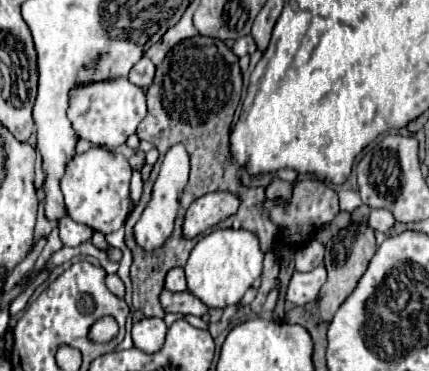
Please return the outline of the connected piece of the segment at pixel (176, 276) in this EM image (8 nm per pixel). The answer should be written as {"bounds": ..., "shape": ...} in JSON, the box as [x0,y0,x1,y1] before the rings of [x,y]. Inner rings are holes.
{"bounds":[165,268,187,292],"shape":[[[175,268],[167,274],[167,282],[165,288],[171,292],[185,292],[187,290],[187,282],[185,282],[185,274],[183,268]]]}

